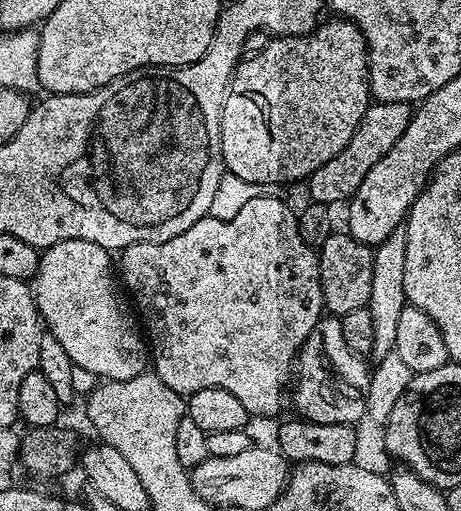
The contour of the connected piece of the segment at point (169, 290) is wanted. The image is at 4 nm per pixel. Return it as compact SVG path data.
M253 197L253 201L248 201L239 210L237 217L229 217L229 221L208 217L189 225L189 229L185 229L185 233L177 233L177 237L173 237L169 241L134 243L123 248L118 256L117 271L121 276L122 286L124 288L127 286L131 290L132 297L135 298L136 309L134 307L134 310L145 328L145 339L149 344L150 358L153 360L153 372L177 394L186 397L201 389L220 387L221 389L229 389L229 393L233 393L233 397L237 397L237 401L241 401L241 405L245 405L248 416L275 415L282 409L283 394L286 391L288 394L299 350L303 348L309 333L313 333L313 329L319 324L325 311L316 248L305 245L305 241L299 236L299 221L296 212L294 210L291 212L283 202L282 198Z

